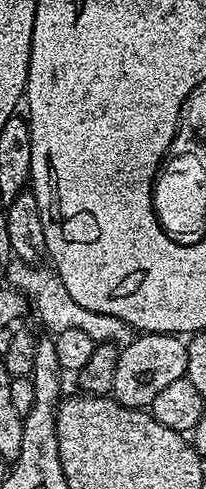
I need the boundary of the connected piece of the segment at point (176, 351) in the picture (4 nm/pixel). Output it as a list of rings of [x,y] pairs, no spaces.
[[[146,332],[137,335],[129,344],[120,348],[112,396],[127,408],[147,409],[156,395],[164,387],[170,386],[170,382],[185,379],[187,370],[188,346],[179,335],[171,332]]]

